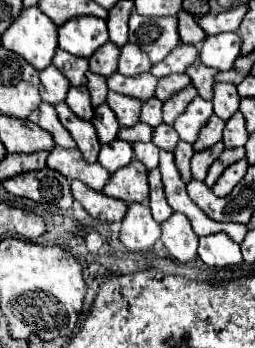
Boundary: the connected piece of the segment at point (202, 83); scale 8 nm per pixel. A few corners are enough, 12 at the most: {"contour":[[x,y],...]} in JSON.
{"contour":[[195,61],[185,73],[203,99],[213,99],[217,69]]}

